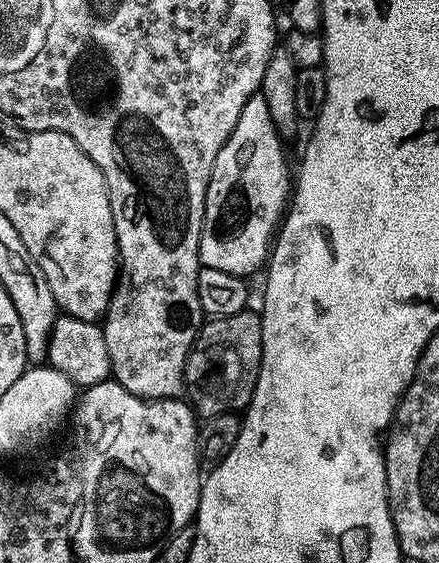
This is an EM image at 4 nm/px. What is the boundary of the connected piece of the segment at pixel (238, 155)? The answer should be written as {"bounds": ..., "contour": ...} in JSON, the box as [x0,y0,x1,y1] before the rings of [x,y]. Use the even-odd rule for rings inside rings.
{"bounds":[199,93,293,277],"contour":[[[261,93],[249,97],[211,170],[199,242],[202,266],[251,277],[259,266],[260,270],[268,262],[273,236],[284,218],[293,191],[293,171],[291,175],[287,168],[287,155],[279,135],[281,131],[267,98]]]}

